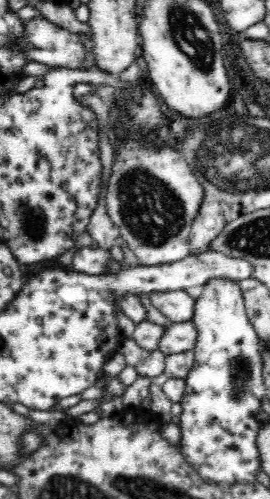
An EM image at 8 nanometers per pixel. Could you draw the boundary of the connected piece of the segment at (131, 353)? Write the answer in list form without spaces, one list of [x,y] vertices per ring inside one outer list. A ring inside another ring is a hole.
[[[126,338],[118,352],[137,371],[139,377],[153,379],[164,374],[166,355],[158,349],[149,352],[138,346],[133,339]]]

